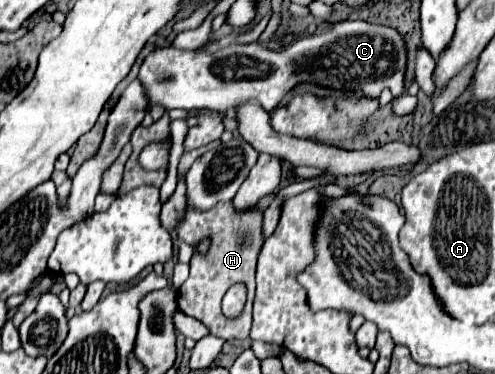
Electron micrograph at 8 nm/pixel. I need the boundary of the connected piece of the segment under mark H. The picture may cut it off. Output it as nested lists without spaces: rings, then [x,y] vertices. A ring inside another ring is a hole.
[[[218,203],[216,207],[208,211],[196,211],[194,207],[186,207],[186,213],[182,221],[178,223],[178,239],[196,247],[200,239],[208,239],[210,247],[206,253],[194,253],[190,259],[190,277],[182,283],[178,289],[178,311],[198,319],[204,323],[212,335],[222,337],[222,339],[246,339],[250,333],[252,325],[252,299],[254,299],[254,275],[256,275],[256,259],[258,253],[264,245],[264,235],[262,235],[262,211],[256,211],[256,207],[248,207],[246,211],[236,211],[234,203]],[[244,283],[246,285],[246,305],[244,311],[234,317],[226,319],[222,315],[220,303],[224,293],[236,285]]]

